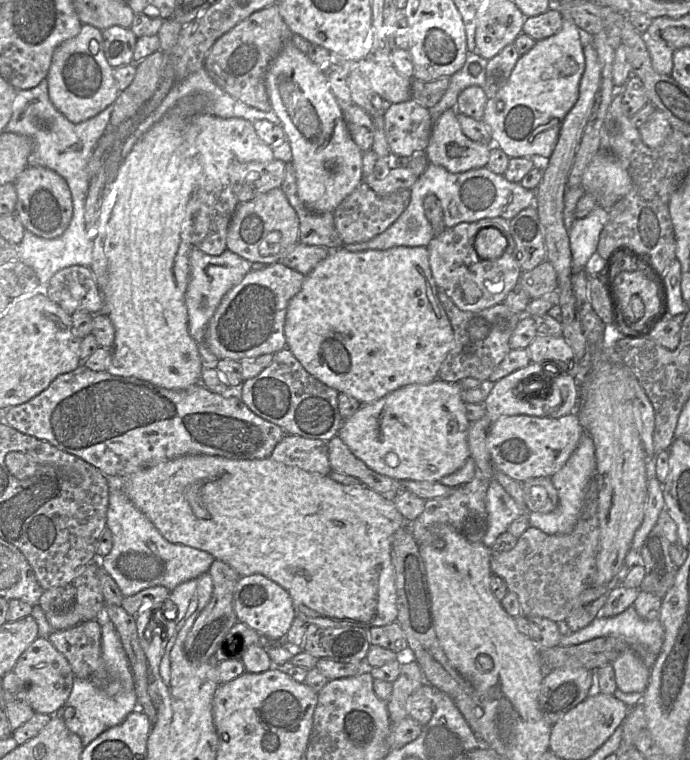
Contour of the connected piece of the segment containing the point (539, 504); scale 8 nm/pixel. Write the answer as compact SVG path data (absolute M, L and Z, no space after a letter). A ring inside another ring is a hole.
M535 477L520 483L522 483L528 510L549 513L557 507L559 496L552 484L551 477Z

